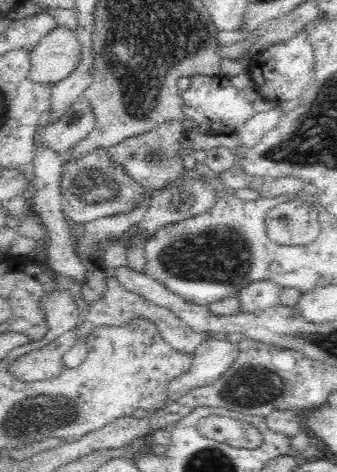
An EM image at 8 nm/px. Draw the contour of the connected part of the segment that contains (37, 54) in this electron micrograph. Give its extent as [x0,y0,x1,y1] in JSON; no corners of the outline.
[29,24,83,85]

